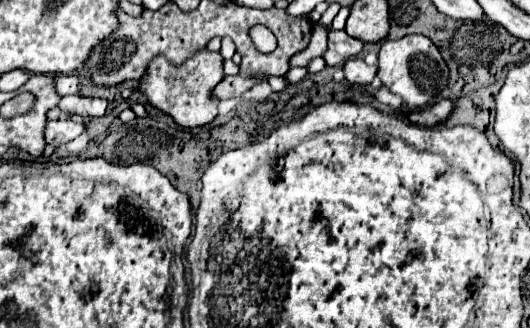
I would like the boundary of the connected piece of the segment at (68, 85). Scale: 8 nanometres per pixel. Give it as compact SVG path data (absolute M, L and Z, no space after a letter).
M60 75L56 77L55 88L62 95L76 95L79 91L80 79L77 75Z

